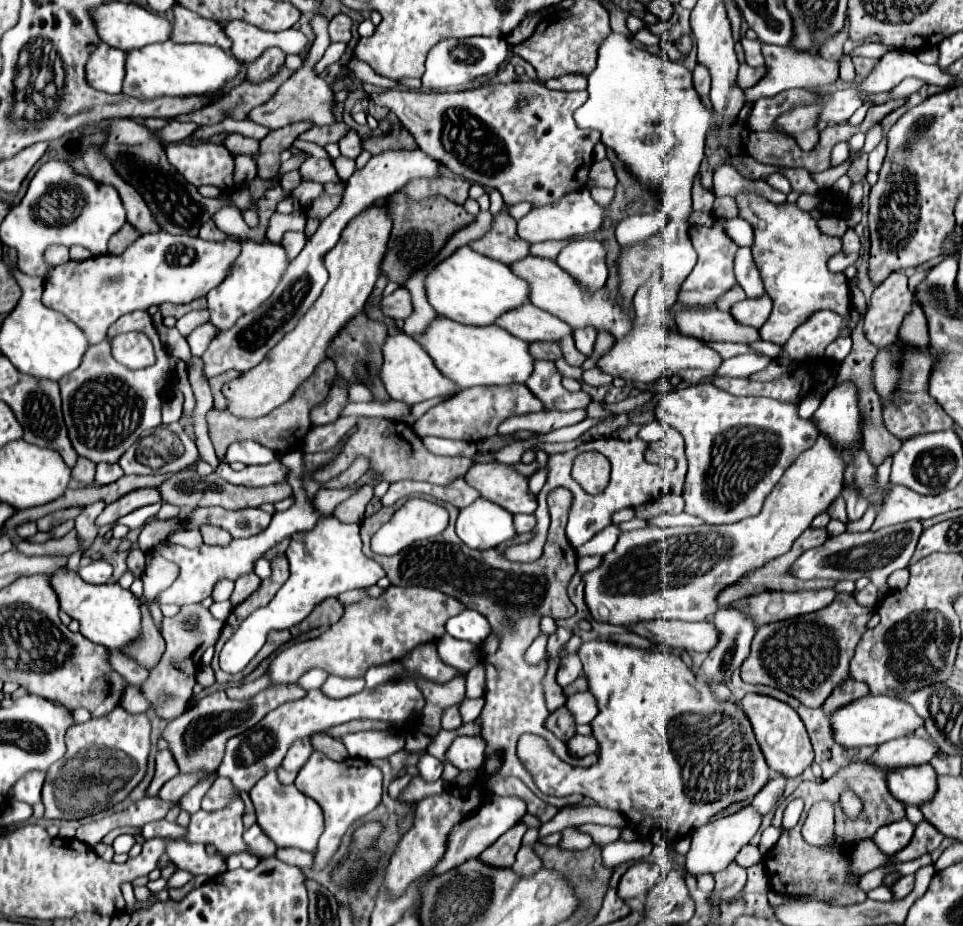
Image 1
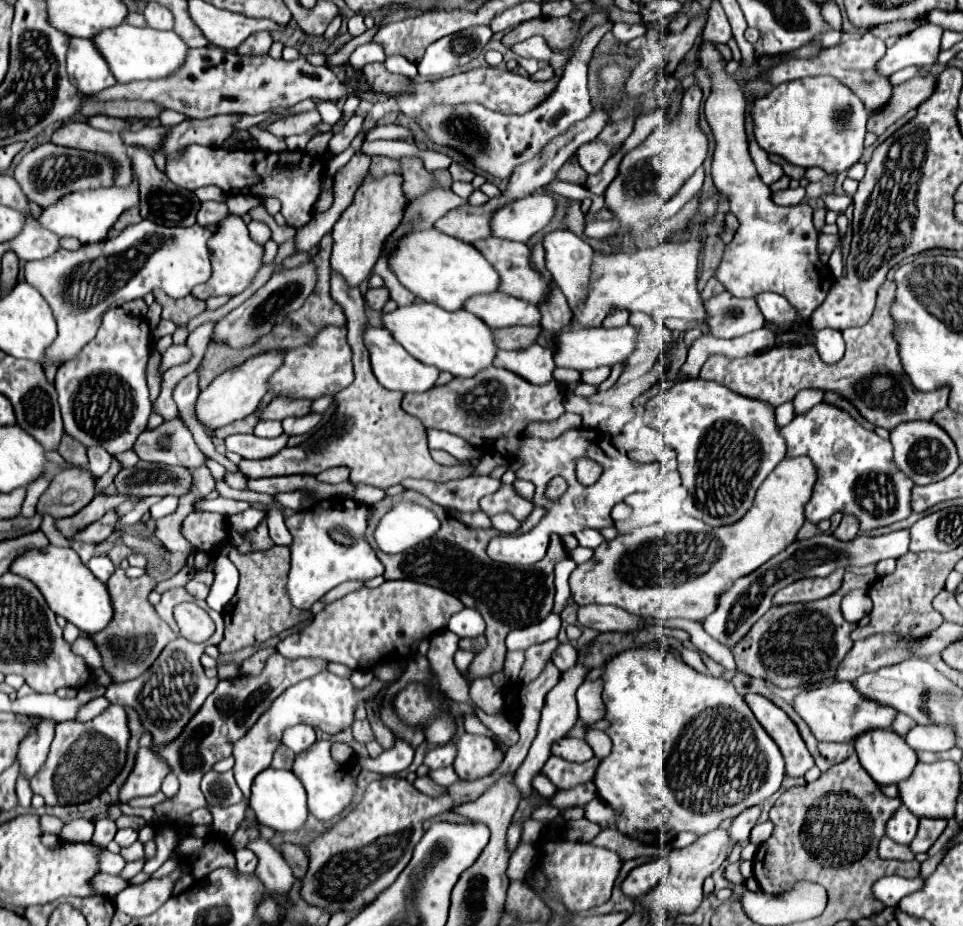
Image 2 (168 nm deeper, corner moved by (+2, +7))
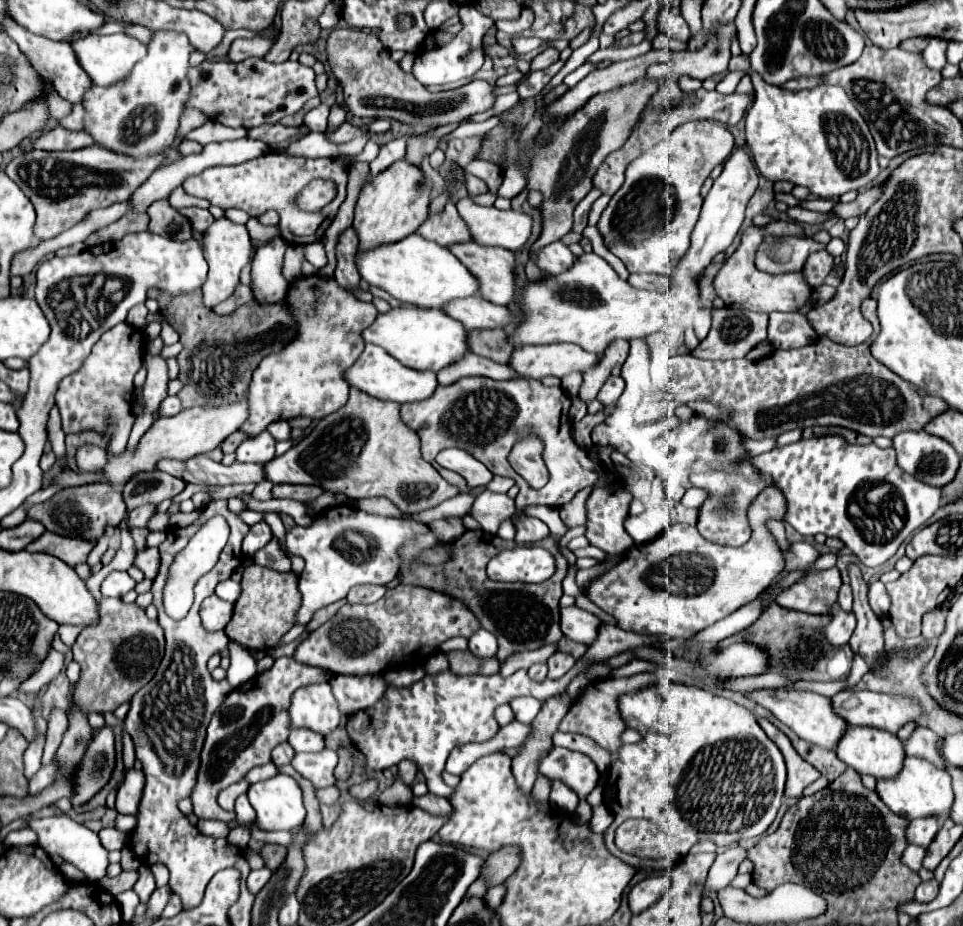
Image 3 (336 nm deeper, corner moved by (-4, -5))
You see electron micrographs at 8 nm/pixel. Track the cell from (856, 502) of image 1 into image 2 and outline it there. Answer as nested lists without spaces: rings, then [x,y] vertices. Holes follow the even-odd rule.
[[[844,515],[842,517],[842,523],[838,525],[838,529],[834,531],[834,535],[840,539],[844,539],[844,541],[848,541],[848,539],[852,539],[852,537],[856,537],[858,535],[858,527],[860,527],[860,523],[856,521],[856,517],[848,517],[848,515]]]

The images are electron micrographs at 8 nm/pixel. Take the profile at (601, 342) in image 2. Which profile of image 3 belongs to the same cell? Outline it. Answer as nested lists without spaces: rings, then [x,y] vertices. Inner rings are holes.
[[[552,343],[552,345],[526,345],[514,349],[508,365],[522,373],[526,379],[542,379],[546,375],[564,377],[572,371],[586,371],[590,363],[596,361],[596,355],[578,349],[570,343]]]

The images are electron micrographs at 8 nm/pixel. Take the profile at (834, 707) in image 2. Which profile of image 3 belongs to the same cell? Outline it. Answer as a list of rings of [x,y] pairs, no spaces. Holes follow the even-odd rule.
[[[754,689],[746,693],[748,699],[752,699],[754,703],[762,705],[764,709],[768,709],[778,721],[782,721],[786,727],[790,727],[800,739],[814,743],[818,747],[826,747],[826,749],[834,749],[834,745],[840,741],[842,733],[846,731],[846,721],[840,719],[832,707],[830,707],[830,699],[824,695],[806,689]]]

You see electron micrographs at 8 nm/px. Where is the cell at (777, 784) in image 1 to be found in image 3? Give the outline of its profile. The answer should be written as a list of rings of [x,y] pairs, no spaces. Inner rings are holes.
[[[734,845],[728,851],[720,853],[716,857],[716,861],[712,863],[710,871],[708,871],[708,879],[704,885],[706,893],[716,893],[720,889],[724,889],[726,885],[730,885],[730,881],[736,877],[738,865],[746,859],[746,849]]]

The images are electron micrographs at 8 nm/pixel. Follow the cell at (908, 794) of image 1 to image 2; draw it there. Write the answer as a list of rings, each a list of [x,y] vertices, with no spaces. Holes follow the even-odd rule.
[[[890,729],[866,731],[854,739],[864,769],[878,785],[898,785],[912,775],[918,755]]]

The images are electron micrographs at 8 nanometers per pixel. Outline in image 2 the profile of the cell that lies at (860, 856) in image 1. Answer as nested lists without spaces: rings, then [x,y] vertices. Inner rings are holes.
[[[882,837],[882,839],[880,839],[878,855],[880,855],[882,859],[900,859],[900,861],[912,861],[912,859],[914,859],[914,853],[910,851],[908,845],[894,843],[894,841],[890,841],[888,837]]]

